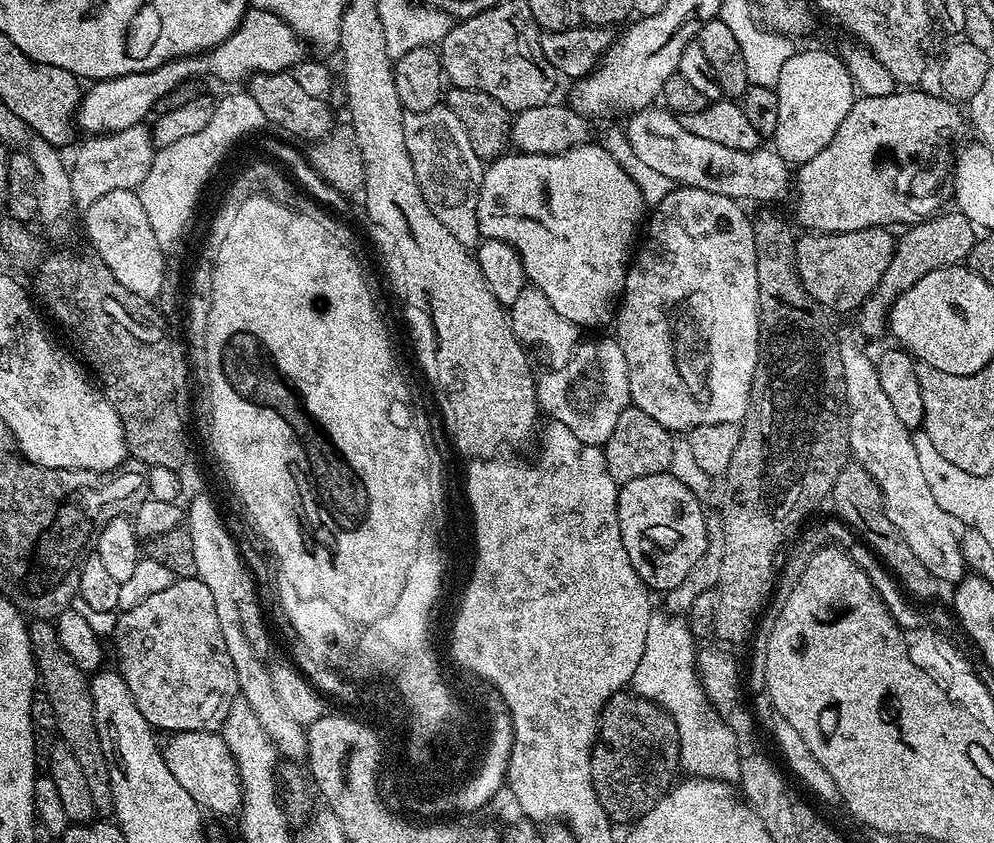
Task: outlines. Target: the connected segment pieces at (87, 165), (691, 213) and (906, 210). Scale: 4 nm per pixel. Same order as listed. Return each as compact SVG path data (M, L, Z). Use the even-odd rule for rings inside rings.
M147 123L135 124L126 130L107 134L92 134L80 148L76 161L70 164L72 199L81 209L86 209L102 194L110 190L139 189L142 178L150 174L150 162L156 157L157 143L152 138L152 129Z
M683 186L673 187L672 192L666 194L666 198L662 198L662 202L658 202L651 209L646 220L648 233L644 236L644 245L641 248L639 245L635 249L634 259L629 263L628 272L624 275L624 291L614 313L614 325L616 324L614 339L620 345L622 354L626 354L632 404L638 410L646 410L646 414L650 414L650 418L654 418L654 422L658 422L673 434L679 434L679 432L684 434L698 426L710 426L711 424L739 425L748 409L754 370L760 361L758 258L754 250L752 220L740 208L743 208L741 201L731 200L722 194L710 194L710 190L698 190Z
M895 90L884 97L872 97L861 95L850 106L850 114L842 118L842 126L838 126L838 131L834 133L834 138L830 138L830 143L826 145L826 150L821 150L819 154L814 154L810 162L799 165L794 172L794 198L796 196L796 220L795 223L801 224L804 230L812 232L853 232L863 228L882 228L893 226L892 224L904 224L911 226L919 224L920 221L928 219L929 216L935 216L945 207L944 199L949 199L953 191L953 173L946 170L944 172L944 151L948 148L952 136L960 132L960 127L965 127L966 116L963 111L960 112L952 100L943 95L931 96L928 92L916 92L920 90Z

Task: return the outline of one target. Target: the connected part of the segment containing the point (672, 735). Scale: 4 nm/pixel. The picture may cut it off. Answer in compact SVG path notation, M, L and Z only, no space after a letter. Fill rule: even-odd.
M631 690L614 693L600 711L600 727L596 729L596 742L592 745L592 785L613 825L631 826L641 820L673 787L679 768L680 735L668 711Z

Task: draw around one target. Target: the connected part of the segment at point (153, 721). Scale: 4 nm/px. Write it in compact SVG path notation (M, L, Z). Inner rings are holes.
M173 579L166 590L150 594L138 606L123 609L116 618L118 671L130 686L142 718L164 734L220 732L240 687L212 613L210 590L202 581Z

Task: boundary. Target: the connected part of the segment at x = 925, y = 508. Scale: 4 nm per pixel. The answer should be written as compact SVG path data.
M841 339L839 345L846 382L844 403L848 413L848 447L851 455L855 463L861 464L872 475L874 482L878 482L886 514L890 514L890 522L894 522L902 538L906 538L906 546L918 554L922 566L926 566L926 570L930 570L941 585L955 586L966 575L964 552L956 537L957 525L952 516L946 514L938 502L934 502L934 494L930 494L930 485L922 474L918 453L914 451L912 432L902 426L898 414L894 414L894 406L890 406L890 398L886 398L882 391L876 360L868 357L856 340Z

